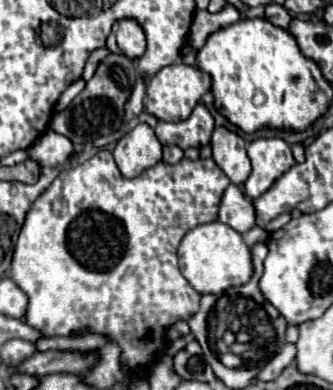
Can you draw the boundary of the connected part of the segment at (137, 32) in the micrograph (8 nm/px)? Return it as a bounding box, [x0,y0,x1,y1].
[107,19,145,59]

